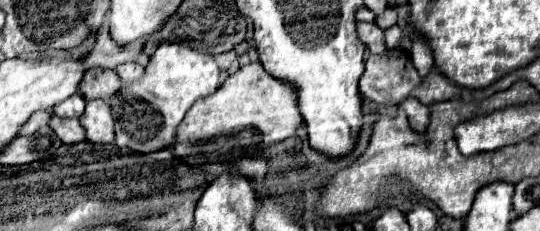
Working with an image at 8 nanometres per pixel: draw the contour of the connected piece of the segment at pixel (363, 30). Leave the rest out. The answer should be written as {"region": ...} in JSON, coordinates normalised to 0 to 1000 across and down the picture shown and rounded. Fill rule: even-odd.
{"region":[[[667,95],[667,104],[663,104],[663,156],[667,156],[667,173],[681,199],[685,225],[707,234],[707,225],[715,216],[711,130],[704,130],[696,104],[689,104],[689,95]]]}

